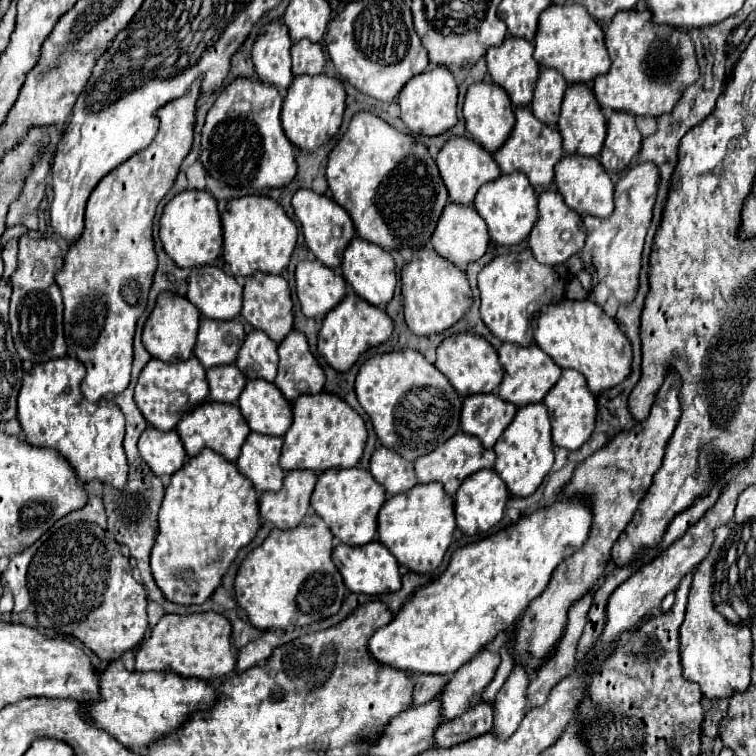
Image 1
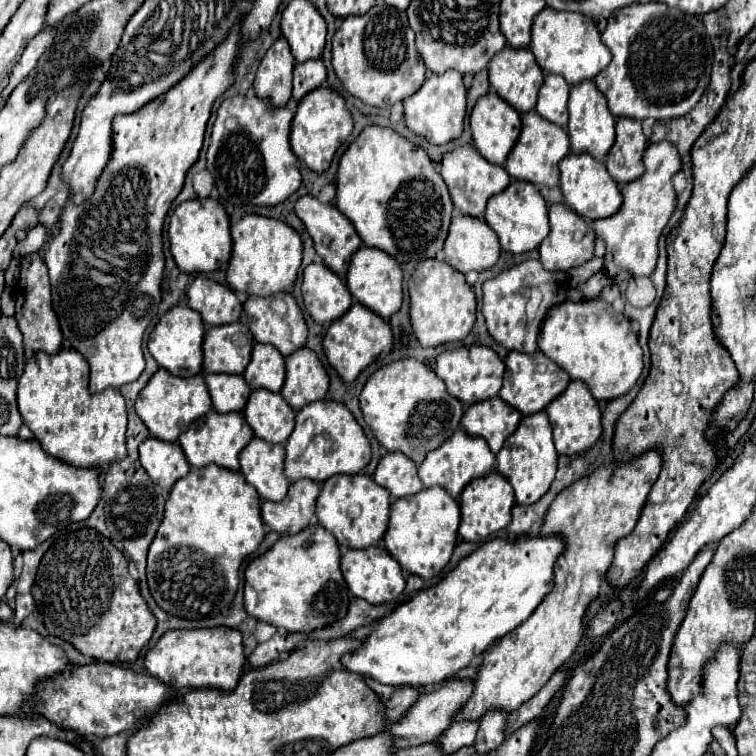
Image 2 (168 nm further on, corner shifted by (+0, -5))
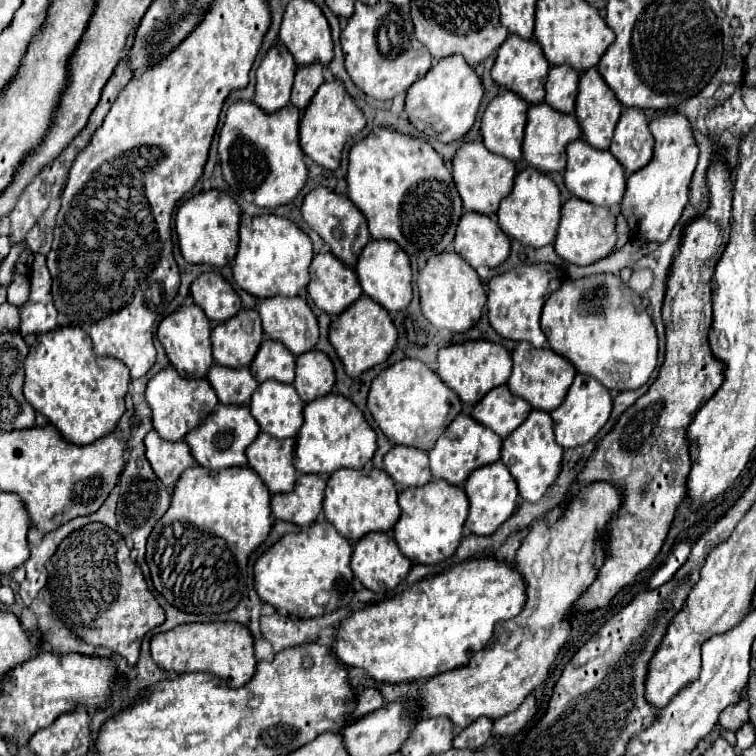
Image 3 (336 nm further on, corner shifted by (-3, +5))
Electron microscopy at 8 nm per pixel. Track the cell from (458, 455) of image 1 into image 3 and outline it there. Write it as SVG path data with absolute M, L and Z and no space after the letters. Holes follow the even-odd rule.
M460 414L456 416L456 420L452 420L452 424L444 430L444 434L436 440L436 446L428 452L430 468L432 468L434 478L444 478L450 484L460 486L464 484L464 480L468 478L472 470L498 462L500 450L502 450L502 438L496 436L496 432L472 420L472 416Z

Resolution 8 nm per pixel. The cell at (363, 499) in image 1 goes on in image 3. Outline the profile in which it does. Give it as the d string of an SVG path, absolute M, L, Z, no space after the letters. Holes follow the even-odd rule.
M380 468L372 470L336 470L326 486L326 520L348 540L360 540L368 532L388 532L400 518L398 490L394 480Z

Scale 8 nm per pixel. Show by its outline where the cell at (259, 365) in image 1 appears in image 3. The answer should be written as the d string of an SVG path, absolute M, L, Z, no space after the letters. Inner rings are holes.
M266 338L256 354L256 358L250 364L250 372L258 382L264 380L280 380L280 382L292 382L296 376L296 364L294 354L284 348L278 340Z

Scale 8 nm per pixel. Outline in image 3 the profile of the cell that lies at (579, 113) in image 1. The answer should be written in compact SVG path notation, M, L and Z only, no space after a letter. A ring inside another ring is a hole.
M586 70L580 76L580 92L576 98L576 118L582 126L584 140L594 148L608 150L620 114L622 104L604 84L598 70Z

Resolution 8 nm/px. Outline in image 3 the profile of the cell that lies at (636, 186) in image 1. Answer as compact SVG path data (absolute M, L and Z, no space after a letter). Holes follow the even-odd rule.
M658 116L650 120L650 132L656 140L654 156L642 170L628 176L628 186L622 200L622 214L628 216L632 230L636 230L640 236L644 236L652 244L662 244L664 240L668 240L688 202L688 186L698 164L698 148L692 136L690 120L686 116Z

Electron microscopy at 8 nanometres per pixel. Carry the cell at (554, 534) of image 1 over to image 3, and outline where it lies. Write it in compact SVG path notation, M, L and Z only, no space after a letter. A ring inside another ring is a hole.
M494 556L478 560L464 560L450 570L434 574L412 584L408 590L370 604L350 614L336 628L332 652L348 668L362 668L376 682L400 684L412 680L428 680L446 670L462 668L470 658L482 650L494 634L494 624L516 616L526 602L526 584L520 574L506 562L496 562Z

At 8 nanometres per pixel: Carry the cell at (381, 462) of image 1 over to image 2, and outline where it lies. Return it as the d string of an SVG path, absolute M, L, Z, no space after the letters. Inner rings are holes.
M389 452L379 460L375 470L375 482L391 492L395 498L411 496L423 490L423 484L417 476L417 466L401 452Z

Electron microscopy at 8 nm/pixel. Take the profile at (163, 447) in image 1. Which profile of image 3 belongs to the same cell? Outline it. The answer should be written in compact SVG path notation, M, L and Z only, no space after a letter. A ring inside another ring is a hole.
M150 430L144 438L144 444L146 444L146 458L152 464L152 470L166 484L170 492L174 490L180 474L186 468L196 466L196 460L184 440L168 442L162 440L156 430Z

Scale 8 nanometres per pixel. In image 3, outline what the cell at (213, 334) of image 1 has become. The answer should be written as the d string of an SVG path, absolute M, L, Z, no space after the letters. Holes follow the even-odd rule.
M240 310L232 320L220 322L212 330L214 360L220 366L248 366L264 340L260 316L256 310Z

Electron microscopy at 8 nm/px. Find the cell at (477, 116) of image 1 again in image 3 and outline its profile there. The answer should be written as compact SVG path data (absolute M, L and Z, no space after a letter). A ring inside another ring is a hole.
M500 90L482 116L480 132L484 146L512 162L520 160L526 112L528 102L520 100L520 96L510 90Z

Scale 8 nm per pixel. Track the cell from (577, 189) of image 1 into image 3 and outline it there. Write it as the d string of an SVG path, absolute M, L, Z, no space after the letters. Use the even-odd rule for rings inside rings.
M578 138L576 142L568 144L566 154L568 154L568 166L564 172L564 182L572 196L596 206L614 206L622 200L624 190L626 190L624 168L608 150L592 148L586 140Z

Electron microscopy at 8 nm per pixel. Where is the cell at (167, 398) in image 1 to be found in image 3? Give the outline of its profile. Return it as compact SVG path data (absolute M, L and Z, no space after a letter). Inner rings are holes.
M172 366L160 370L146 388L146 400L152 408L152 420L156 432L168 440L168 442L178 442L182 440L192 428L200 426L206 416L210 416L218 404L218 396L208 384L208 380L194 380L194 378L182 378Z

